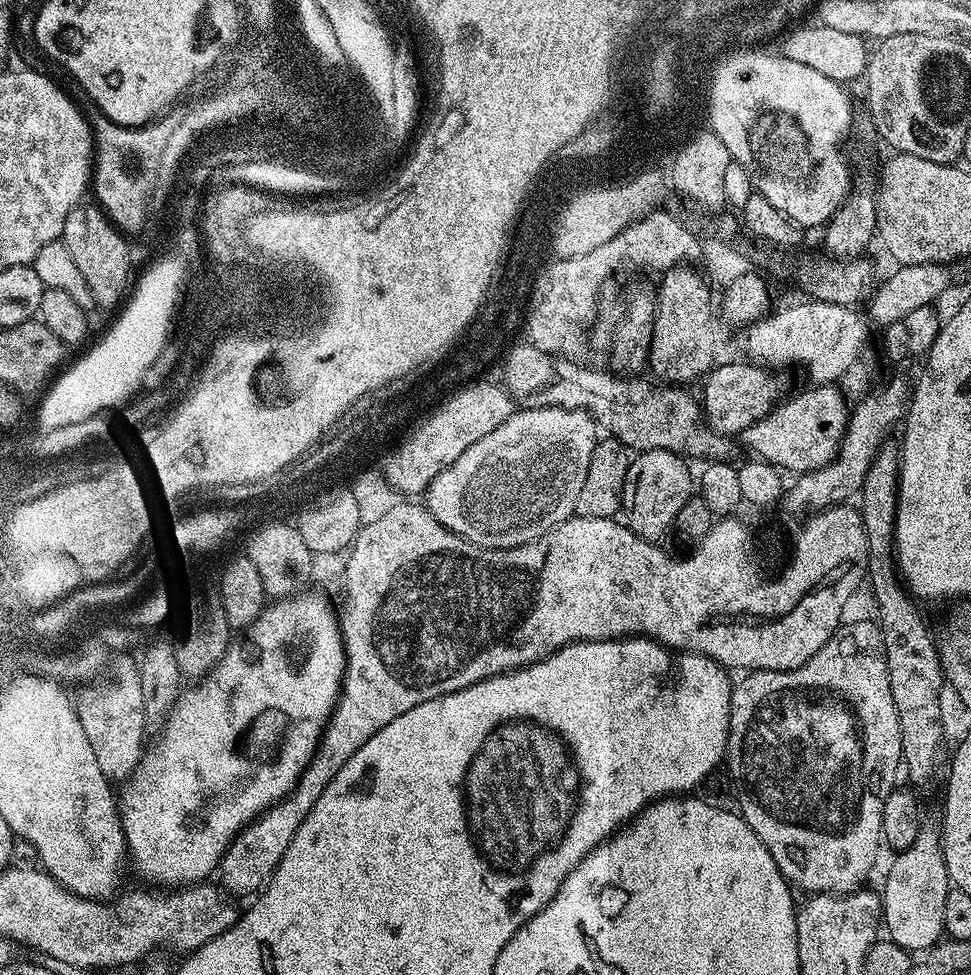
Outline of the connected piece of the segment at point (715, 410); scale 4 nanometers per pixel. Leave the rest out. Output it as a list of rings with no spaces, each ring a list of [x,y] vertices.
[[[717,363],[703,381],[705,384],[702,416],[708,427],[713,428],[720,436],[739,437],[755,420],[762,418],[771,408],[776,407],[781,399],[780,380],[776,377],[779,375],[763,366],[747,363]]]

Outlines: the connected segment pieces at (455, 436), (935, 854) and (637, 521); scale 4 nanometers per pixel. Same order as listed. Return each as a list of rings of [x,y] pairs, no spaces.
[[[468,384],[461,387],[464,396],[456,396],[456,400],[452,400],[452,404],[448,404],[440,416],[432,416],[432,420],[428,420],[428,424],[424,424],[424,428],[420,428],[420,432],[416,432],[408,444],[404,444],[404,452],[400,452],[392,464],[382,464],[383,479],[400,494],[427,493],[429,482],[439,472],[446,470],[446,466],[450,466],[450,462],[454,462],[454,458],[458,458],[466,446],[478,442],[478,438],[486,438],[490,430],[502,426],[502,422],[510,418],[514,411],[514,397],[507,388],[496,384]]]
[[[928,826],[921,827],[920,833],[914,838],[914,846],[910,846],[905,852],[895,853],[892,865],[888,868],[888,877],[884,880],[884,892],[882,891],[882,924],[888,927],[887,939],[896,943],[911,954],[924,954],[935,948],[945,935],[944,919],[946,918],[946,894],[950,887],[948,871],[946,870],[946,858],[942,836]]]
[[[659,448],[631,457],[622,501],[622,520],[644,540],[659,541],[664,531],[676,523],[678,510],[694,496],[694,472],[687,468],[683,455]]]

